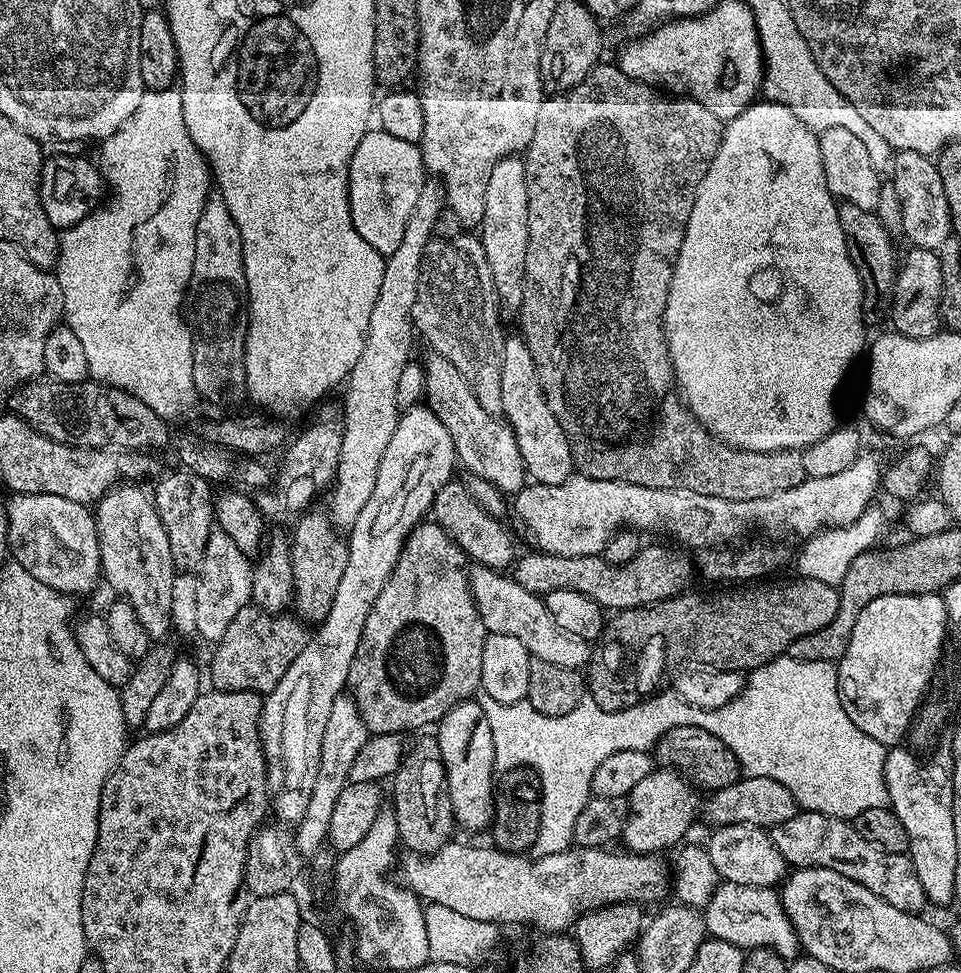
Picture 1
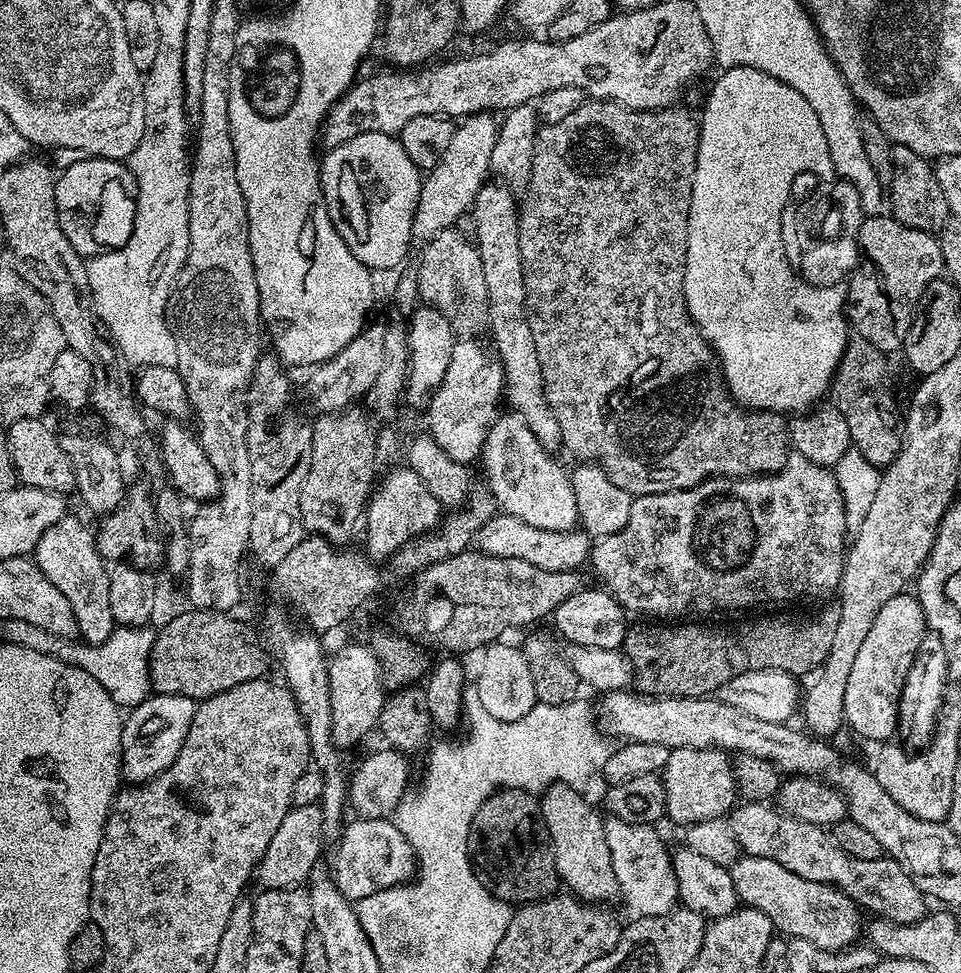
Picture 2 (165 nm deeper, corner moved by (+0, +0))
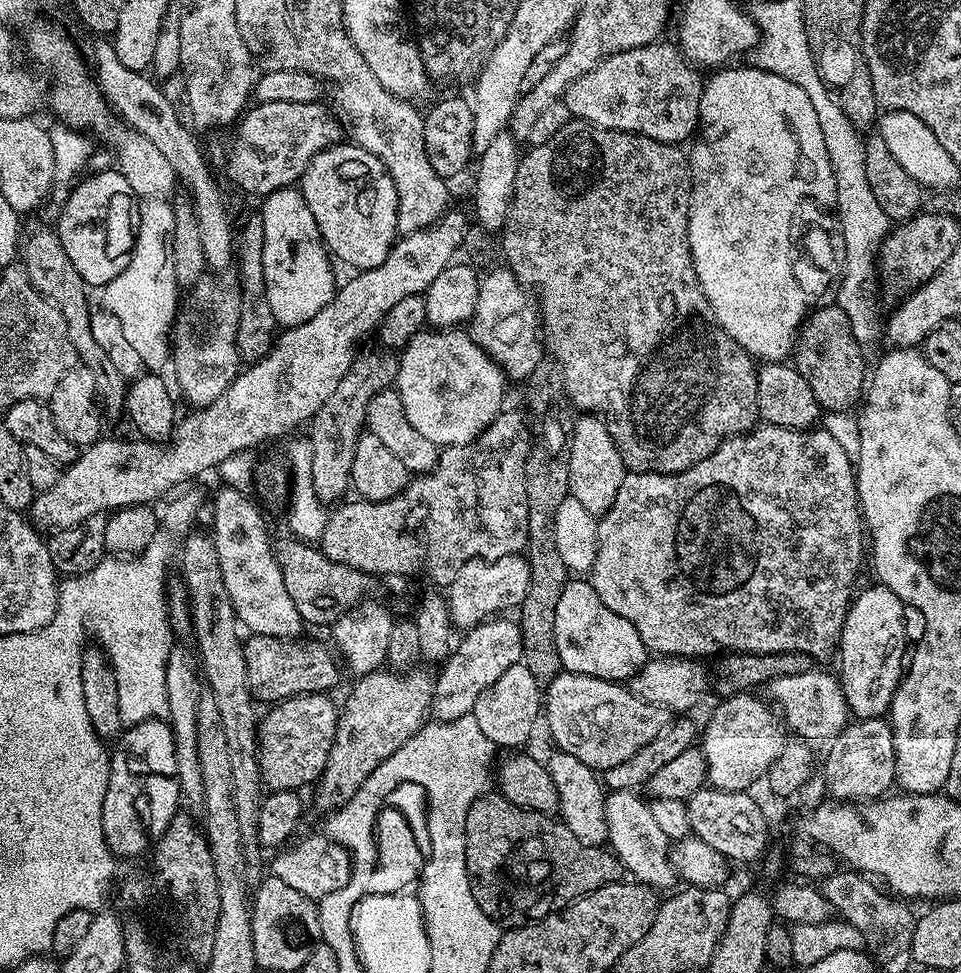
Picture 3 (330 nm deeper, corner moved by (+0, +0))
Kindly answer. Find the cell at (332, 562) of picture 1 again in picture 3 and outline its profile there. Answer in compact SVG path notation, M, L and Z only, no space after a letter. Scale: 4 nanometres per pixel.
M379 347L368 348L365 352L357 351L352 357L352 365L346 370L342 382L338 382L338 387L334 389L334 394L322 402L322 406L315 412L310 421L312 428L312 440L310 447L312 450L312 485L314 494L325 502L331 500L339 501L344 491L349 491L352 483L352 467L354 466L354 454L358 446L358 438L365 431L368 418L368 407L374 398L384 388L393 387L396 383L396 375L400 369L400 361L391 351L381 350Z

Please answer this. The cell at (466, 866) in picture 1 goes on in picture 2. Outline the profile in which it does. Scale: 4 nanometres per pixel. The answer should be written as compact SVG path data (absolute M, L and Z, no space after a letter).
M391 819L350 820L343 825L343 831L335 841L330 867L332 881L345 898L355 902L382 888L399 888L417 875L416 854Z

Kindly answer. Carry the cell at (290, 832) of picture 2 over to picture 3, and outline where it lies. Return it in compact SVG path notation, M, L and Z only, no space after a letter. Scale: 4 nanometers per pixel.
M377 670L359 677L356 685L348 692L344 704L339 709L340 721L336 724L336 733L332 739L332 749L318 783L315 785L316 800L325 810L335 810L347 803L356 791L370 778L371 772L380 763L394 755L409 738L424 727L430 716L433 700L433 677L424 672L409 671L401 674L396 670Z

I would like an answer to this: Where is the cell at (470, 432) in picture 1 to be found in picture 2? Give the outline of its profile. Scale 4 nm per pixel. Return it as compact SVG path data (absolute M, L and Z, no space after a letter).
M515 414L497 415L496 421L488 429L488 436L484 439L482 451L482 465L484 464L484 476L488 479L486 485L495 507L505 516L522 518L530 526L538 526L540 530L554 530L555 532L570 532L577 527L576 503L574 502L574 490L569 473L551 453L545 451L534 434L526 426L526 422Z

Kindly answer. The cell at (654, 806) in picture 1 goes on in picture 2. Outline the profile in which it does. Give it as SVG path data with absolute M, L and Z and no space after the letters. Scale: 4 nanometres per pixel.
M673 748L662 773L667 819L689 826L731 813L738 800L729 753L718 748Z

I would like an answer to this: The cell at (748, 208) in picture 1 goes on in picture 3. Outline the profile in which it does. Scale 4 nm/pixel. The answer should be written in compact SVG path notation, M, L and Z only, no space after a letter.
M726 66L715 71L712 76L707 77L700 93L700 123L698 125L698 136L701 140L690 148L690 171L692 173L692 205L688 211L688 241L692 251L694 270L698 274L700 289L706 294L710 302L716 322L720 327L738 342L750 355L760 362L784 362L793 355L794 345L801 324L806 319L809 304L804 297L804 289L801 282L795 281L792 272L789 271L788 258L788 228L782 224L782 212L788 208L796 207L796 192L804 192L804 184L818 184L822 174L828 174L828 168L818 168L810 164L810 158L826 154L826 138L822 138L822 126L818 126L818 114L814 110L814 102L802 86L794 86L786 78L782 78L773 72L759 66L752 68L736 68L740 66Z

